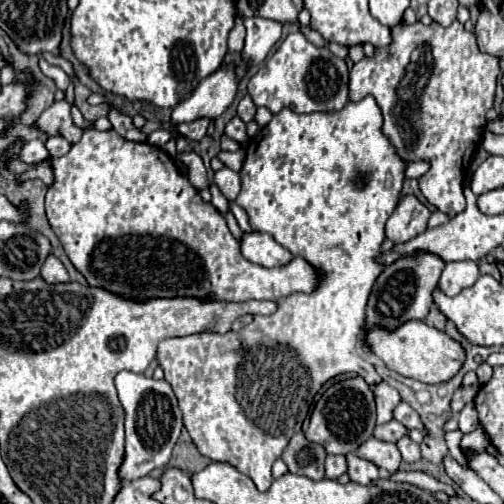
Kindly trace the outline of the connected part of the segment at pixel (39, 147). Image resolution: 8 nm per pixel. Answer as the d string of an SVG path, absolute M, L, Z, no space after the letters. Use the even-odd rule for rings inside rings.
M34 139L30 143L26 143L18 155L18 159L22 159L24 163L38 163L42 159L48 159L48 151L44 147L44 143L40 139Z

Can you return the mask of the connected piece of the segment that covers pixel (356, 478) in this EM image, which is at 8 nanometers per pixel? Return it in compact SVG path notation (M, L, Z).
M356 453L346 455L346 461L348 461L350 481L360 483L360 485L368 485L368 483L372 483L372 481L378 479L378 467L374 463L358 457Z

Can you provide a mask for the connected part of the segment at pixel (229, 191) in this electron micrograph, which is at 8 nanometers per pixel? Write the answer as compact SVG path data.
M222 167L220 171L216 171L214 183L224 193L224 197L230 199L230 201L234 201L240 193L240 175L236 171L228 169L228 167Z

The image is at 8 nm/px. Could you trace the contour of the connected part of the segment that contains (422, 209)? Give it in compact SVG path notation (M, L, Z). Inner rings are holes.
M404 195L386 223L386 237L394 243L406 243L426 231L430 211L414 195Z

